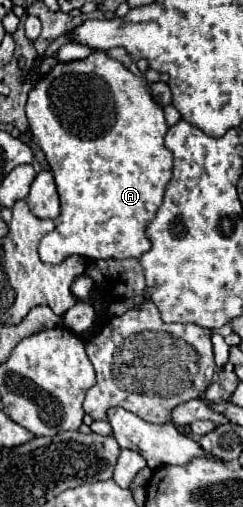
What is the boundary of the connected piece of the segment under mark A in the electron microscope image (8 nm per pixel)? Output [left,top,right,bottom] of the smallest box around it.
[27,53,173,265]

